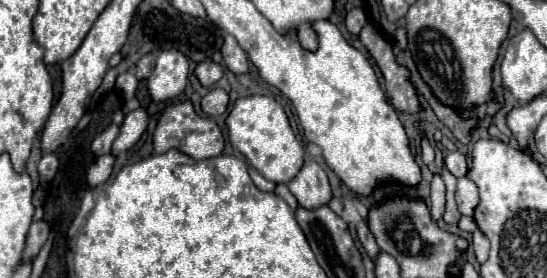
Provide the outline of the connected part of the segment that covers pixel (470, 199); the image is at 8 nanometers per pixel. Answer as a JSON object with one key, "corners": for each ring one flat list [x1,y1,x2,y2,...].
{"corners":[[460,178,458,188,456,188,456,204,458,204,460,214,472,216,478,202,480,202,480,198,478,198,476,184,472,180,468,180,468,178]]}

